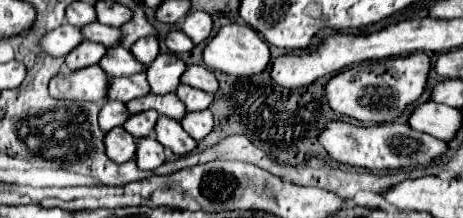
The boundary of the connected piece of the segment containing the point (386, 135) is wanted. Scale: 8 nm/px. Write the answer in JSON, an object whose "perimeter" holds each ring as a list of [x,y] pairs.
{"perimeter":[[[327,122],[323,132],[317,136],[319,144],[327,150],[331,160],[343,162],[349,166],[361,166],[369,170],[383,168],[413,168],[413,166],[429,166],[437,156],[441,156],[447,148],[443,140],[437,140],[429,134],[415,132],[407,124],[385,122],[373,126],[355,126],[349,122]]]}

